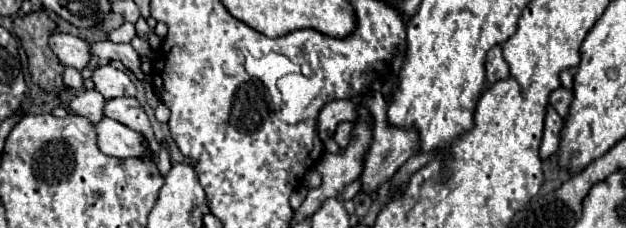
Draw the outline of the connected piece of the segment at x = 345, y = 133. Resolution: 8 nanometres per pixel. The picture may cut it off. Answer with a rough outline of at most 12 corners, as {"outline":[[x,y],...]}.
{"outline":[[339,123],[333,135],[339,147],[351,141],[351,123]]}

